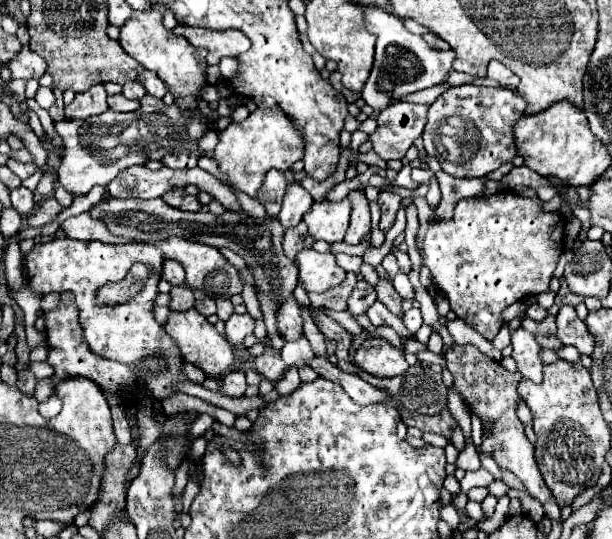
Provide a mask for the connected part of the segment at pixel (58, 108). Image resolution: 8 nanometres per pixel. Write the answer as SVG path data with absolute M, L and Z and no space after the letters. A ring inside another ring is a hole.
M53 92L55 96L55 102L52 104L52 108L48 110L50 112L50 116L52 116L52 120L54 122L58 122L64 120L66 116L64 116L64 101L63 101L63 92Z

